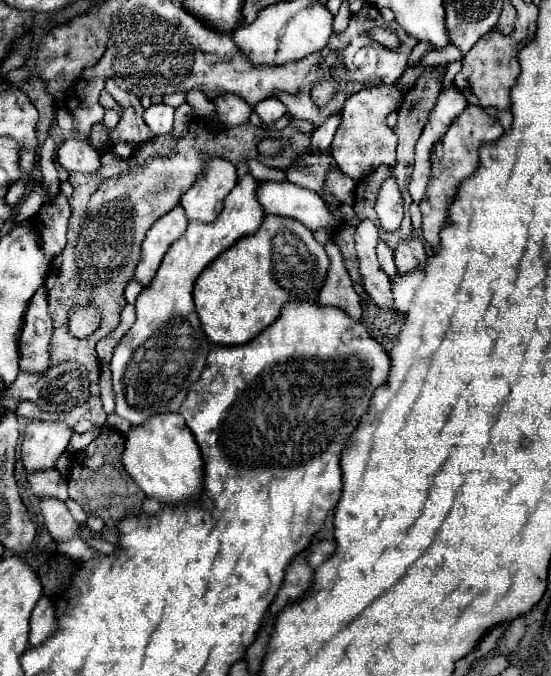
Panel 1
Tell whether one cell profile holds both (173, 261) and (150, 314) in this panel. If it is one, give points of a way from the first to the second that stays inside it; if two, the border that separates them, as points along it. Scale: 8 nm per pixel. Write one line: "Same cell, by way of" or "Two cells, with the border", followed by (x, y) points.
Same cell, by way of (170, 292)

